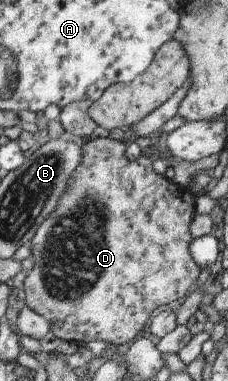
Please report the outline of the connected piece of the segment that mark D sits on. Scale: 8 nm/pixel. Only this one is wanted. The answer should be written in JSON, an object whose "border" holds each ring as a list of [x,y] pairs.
{"border":[[[125,138],[89,139],[81,146],[82,158],[80,164],[68,177],[66,188],[61,197],[58,197],[54,210],[49,217],[42,221],[42,224],[32,235],[32,241],[29,245],[33,254],[35,264],[30,272],[27,273],[24,280],[24,290],[26,295],[26,304],[42,315],[49,323],[53,335],[66,342],[75,342],[85,345],[89,341],[107,341],[113,345],[129,343],[142,335],[145,331],[147,321],[151,319],[151,313],[161,307],[161,305],[172,305],[177,299],[181,299],[189,291],[193,283],[202,275],[202,269],[193,261],[189,253],[189,244],[194,238],[192,236],[190,225],[195,214],[195,202],[193,191],[189,187],[182,188],[175,185],[165,175],[157,174],[153,170],[153,159],[149,156],[141,155],[134,161],[125,156],[125,150],[129,145],[129,140]]]}

